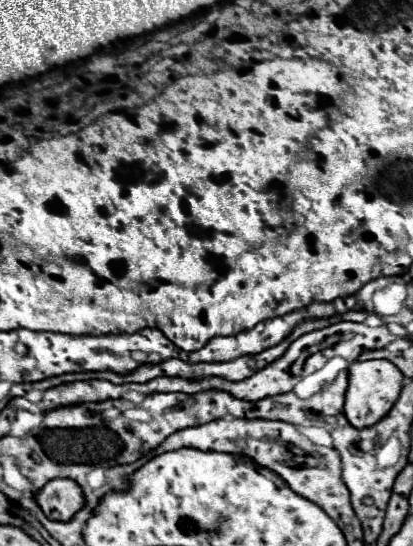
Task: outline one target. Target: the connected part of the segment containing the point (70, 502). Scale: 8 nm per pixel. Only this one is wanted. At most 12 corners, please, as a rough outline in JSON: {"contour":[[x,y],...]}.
{"contour":[[51,479],[33,497],[53,521],[83,507],[73,479]]}

